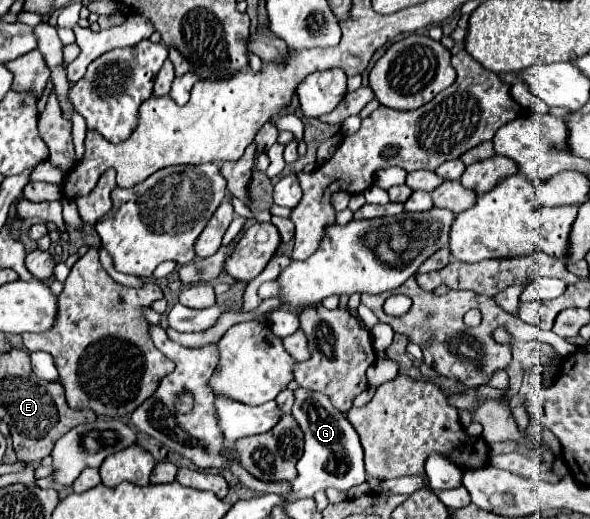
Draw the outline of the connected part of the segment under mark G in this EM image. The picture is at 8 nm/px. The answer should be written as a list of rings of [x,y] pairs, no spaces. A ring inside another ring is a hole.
[[[297,388],[291,414],[305,434],[305,450],[297,462],[299,474],[293,480],[295,498],[307,498],[325,488],[335,488],[335,490],[345,492],[367,480],[365,468],[363,468],[363,448],[359,444],[359,436],[357,436],[355,428],[347,422],[345,414],[335,410],[331,400],[325,394]]]

